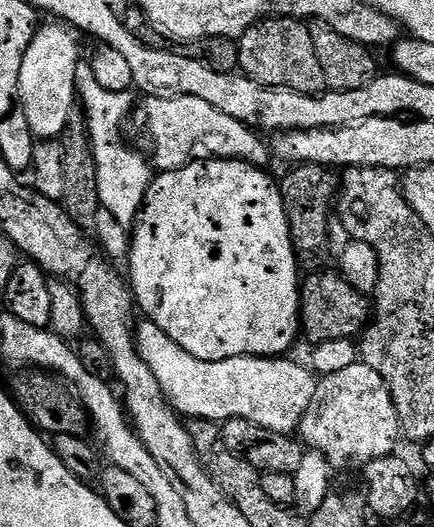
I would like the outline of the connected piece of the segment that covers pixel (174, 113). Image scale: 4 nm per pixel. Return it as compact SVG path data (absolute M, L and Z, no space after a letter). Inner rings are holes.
M147 97L144 105L137 109L139 121L147 128L147 137L151 140L150 160L154 168L159 171L180 169L192 165L194 161L244 161L250 165L267 167L273 161L273 149L258 137L260 134L254 128L233 119L233 115L225 115L225 111L217 111L205 99L196 97Z

